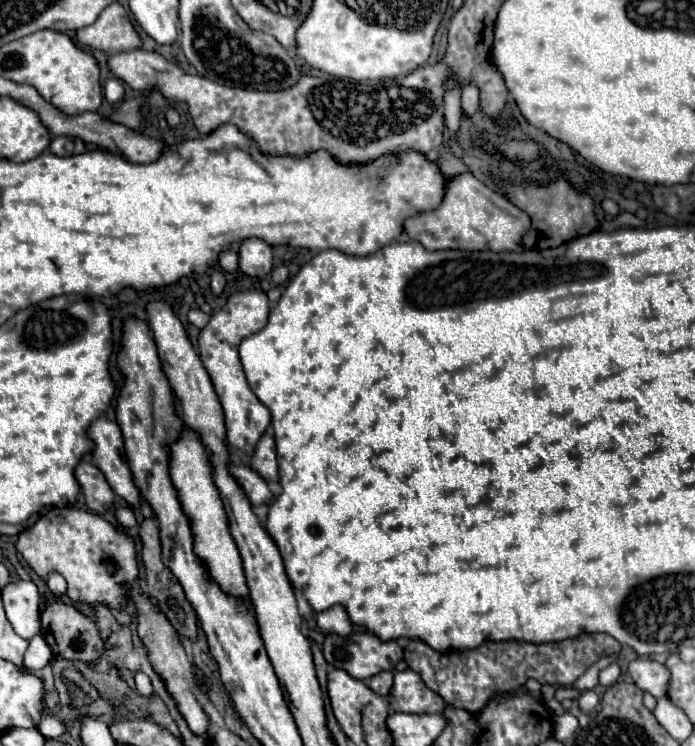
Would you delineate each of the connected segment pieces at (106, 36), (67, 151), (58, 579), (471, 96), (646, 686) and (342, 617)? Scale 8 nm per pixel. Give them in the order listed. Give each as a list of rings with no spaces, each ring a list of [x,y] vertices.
[[[118,2],[106,6],[94,24],[76,30],[76,40],[84,46],[104,52],[134,50],[142,46],[140,36]]]
[[[56,136],[52,138],[48,150],[56,156],[74,156],[74,154],[82,154],[86,150],[86,144],[74,136]]]
[[[52,572],[52,574],[48,576],[48,588],[50,588],[56,596],[62,596],[62,594],[66,592],[66,580],[64,580],[60,574]]]
[[[466,84],[466,88],[462,90],[462,110],[464,114],[472,116],[478,108],[478,90],[474,84]]]
[[[638,658],[638,660],[632,660],[630,666],[628,666],[628,672],[634,680],[634,684],[652,694],[654,698],[664,698],[666,692],[668,692],[668,682],[670,682],[670,674],[668,674],[668,668],[660,662],[654,662],[650,658]]]
[[[332,606],[330,610],[320,612],[318,614],[318,626],[322,632],[332,632],[332,634],[338,634],[344,638],[350,636],[350,632],[352,632],[352,624],[350,624],[342,606]]]

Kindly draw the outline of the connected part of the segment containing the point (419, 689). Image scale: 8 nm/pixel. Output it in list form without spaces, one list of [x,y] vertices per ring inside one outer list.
[[[414,670],[394,672],[394,686],[388,694],[388,702],[394,712],[406,714],[434,714],[448,708],[442,696],[424,686],[422,678]]]

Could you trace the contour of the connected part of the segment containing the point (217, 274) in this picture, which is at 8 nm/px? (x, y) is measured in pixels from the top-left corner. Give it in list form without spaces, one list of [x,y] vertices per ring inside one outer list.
[[[214,270],[210,274],[210,286],[212,286],[212,292],[214,294],[220,294],[224,290],[224,284],[226,284],[226,276],[222,270]]]

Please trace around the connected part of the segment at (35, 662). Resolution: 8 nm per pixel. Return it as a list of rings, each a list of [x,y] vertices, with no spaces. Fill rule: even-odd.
[[[38,634],[30,640],[30,646],[28,646],[28,652],[24,654],[24,664],[28,670],[38,670],[38,668],[44,668],[46,664],[50,664],[52,660],[52,652],[48,650],[48,644],[44,642],[44,636]]]

